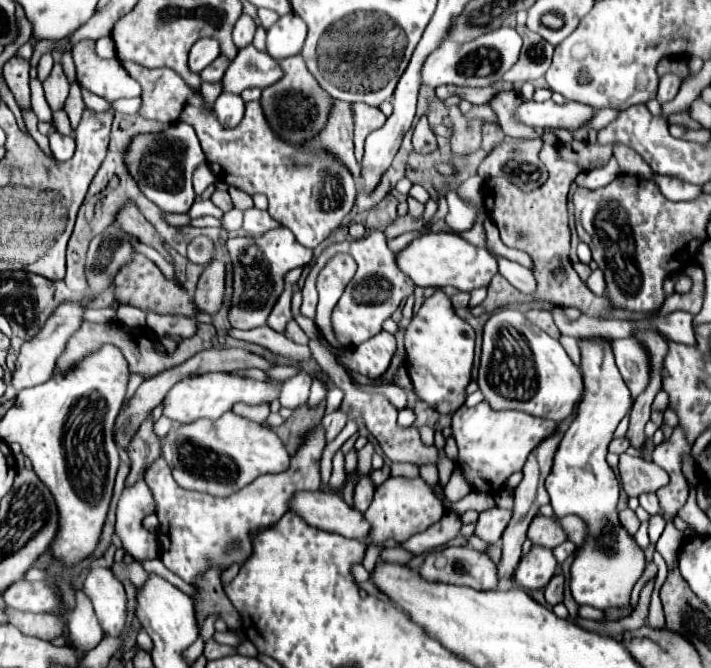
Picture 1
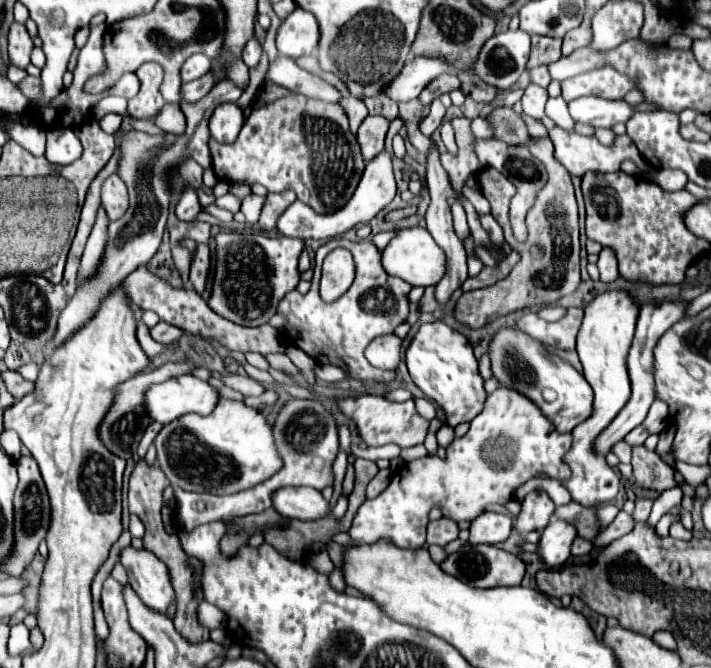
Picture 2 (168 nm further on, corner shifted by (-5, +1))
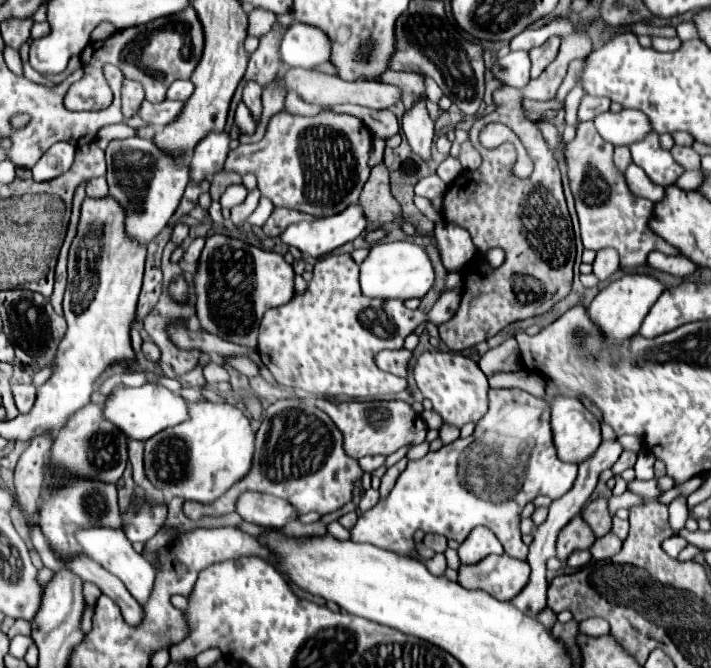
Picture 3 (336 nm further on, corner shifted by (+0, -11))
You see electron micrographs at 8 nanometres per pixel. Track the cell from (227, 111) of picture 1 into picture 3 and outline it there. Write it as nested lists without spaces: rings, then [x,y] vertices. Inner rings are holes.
[[[210,132],[190,156],[190,182],[200,184],[222,170],[228,156],[230,136],[226,132]]]

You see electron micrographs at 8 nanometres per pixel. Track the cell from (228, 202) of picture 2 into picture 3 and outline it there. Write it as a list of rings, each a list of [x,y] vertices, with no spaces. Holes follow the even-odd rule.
[[[232,184],[232,186],[228,186],[226,192],[222,194],[220,204],[222,204],[222,208],[234,208],[234,206],[238,206],[238,204],[244,202],[246,194],[248,194],[248,190],[246,190],[244,184]]]

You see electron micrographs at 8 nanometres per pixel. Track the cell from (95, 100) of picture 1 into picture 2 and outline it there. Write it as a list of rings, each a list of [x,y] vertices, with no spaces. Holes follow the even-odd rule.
[[[107,114],[107,116],[103,116],[101,120],[99,120],[99,126],[105,130],[105,132],[109,132],[109,134],[115,134],[117,130],[119,130],[119,126],[121,126],[121,116],[119,114]]]

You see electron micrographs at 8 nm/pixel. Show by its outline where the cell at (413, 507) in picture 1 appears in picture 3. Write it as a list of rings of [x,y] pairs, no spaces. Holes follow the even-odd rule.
[[[520,388],[490,389],[488,399],[488,412],[476,424],[472,436],[458,438],[436,452],[428,452],[420,460],[408,462],[404,472],[398,476],[390,496],[380,500],[372,510],[358,518],[356,526],[350,530],[354,542],[370,542],[396,554],[410,554],[410,550],[414,550],[412,536],[416,530],[424,530],[426,534],[442,534],[456,542],[464,542],[470,530],[476,526],[486,526],[502,542],[506,554],[518,560],[526,560],[528,546],[520,538],[522,508],[538,494],[548,494],[552,500],[564,496],[576,480],[576,466],[566,464],[556,456],[548,400],[536,398]]]

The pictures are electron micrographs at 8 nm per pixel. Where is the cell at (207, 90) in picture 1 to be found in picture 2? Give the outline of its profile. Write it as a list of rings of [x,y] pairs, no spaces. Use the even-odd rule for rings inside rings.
[[[187,186],[175,206],[175,214],[179,220],[195,220],[195,216],[201,212],[201,204],[199,204],[199,196],[197,190],[193,186]]]

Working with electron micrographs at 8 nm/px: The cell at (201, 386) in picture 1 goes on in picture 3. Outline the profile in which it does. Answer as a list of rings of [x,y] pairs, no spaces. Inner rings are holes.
[[[146,384],[140,388],[122,388],[114,390],[106,400],[104,400],[104,412],[106,420],[110,420],[120,432],[124,432],[126,438],[132,440],[148,440],[150,436],[158,434],[164,428],[176,426],[188,418],[186,410],[186,400],[164,386],[154,386]]]

